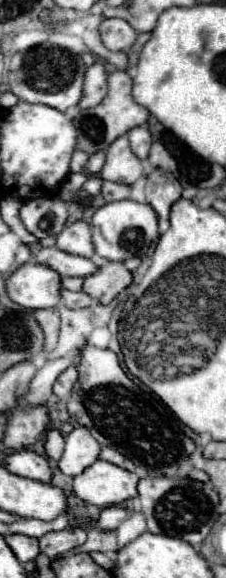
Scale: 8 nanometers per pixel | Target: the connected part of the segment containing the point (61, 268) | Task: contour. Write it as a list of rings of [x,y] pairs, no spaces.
[[[54,246],[52,248],[40,248],[40,252],[36,252],[36,262],[50,266],[60,276],[82,276],[84,278],[84,276],[90,276],[92,272],[98,270],[98,262],[94,262],[90,258],[62,252]]]

